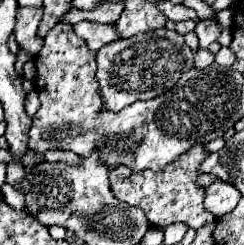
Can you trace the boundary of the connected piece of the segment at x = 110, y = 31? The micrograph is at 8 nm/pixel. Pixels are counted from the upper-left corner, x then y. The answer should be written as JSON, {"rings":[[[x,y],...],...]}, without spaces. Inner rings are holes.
{"rings":[[[79,22],[73,26],[77,36],[81,36],[91,50],[99,50],[101,46],[119,40],[119,32],[115,24],[95,24],[95,22]]]}

